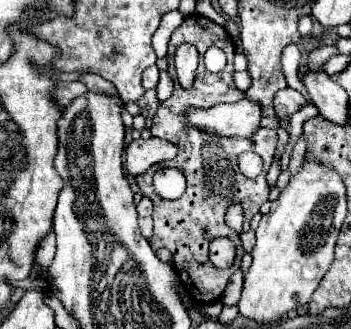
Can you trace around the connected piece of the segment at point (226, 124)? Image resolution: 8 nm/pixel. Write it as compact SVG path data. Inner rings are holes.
M248 99L210 109L188 109L190 125L222 137L252 137L260 127L260 105Z

